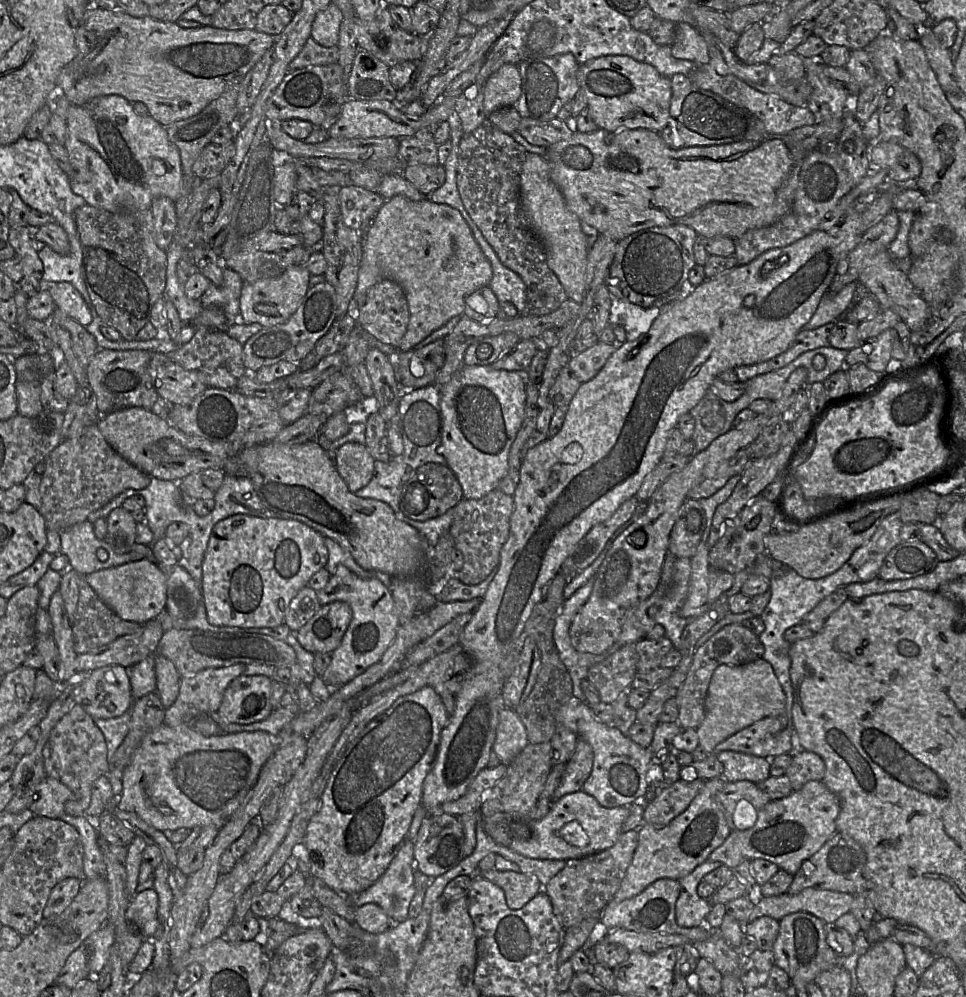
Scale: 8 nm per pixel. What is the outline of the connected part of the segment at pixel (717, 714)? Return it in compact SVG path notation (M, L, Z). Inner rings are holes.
M763 657L750 663L715 669L705 699L705 719L697 728L699 746L713 753L718 744L755 722L784 712L786 696L773 667Z

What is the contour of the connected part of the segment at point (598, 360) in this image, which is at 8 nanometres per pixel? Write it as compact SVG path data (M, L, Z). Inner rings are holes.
M597 342L593 347L571 357L567 366L580 384L594 378L615 351L617 344Z

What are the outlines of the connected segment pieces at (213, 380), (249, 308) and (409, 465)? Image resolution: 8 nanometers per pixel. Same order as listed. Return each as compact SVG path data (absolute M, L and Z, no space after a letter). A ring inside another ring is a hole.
M199 328L188 343L167 356L185 370L195 372L207 387L234 390L238 380L246 373L243 346L225 331Z
M292 265L277 277L259 279L253 283L243 283L239 301L239 324L260 324L272 327L285 323L298 309L309 286L310 272L305 265Z
M430 385L404 391L399 398L399 432L404 445L401 455L391 456L387 462L375 461L369 483L354 492L356 497L376 499L387 504L394 515L404 519L400 510L400 496L404 483L423 464L447 464L436 451L441 443L442 415L440 409L440 386Z

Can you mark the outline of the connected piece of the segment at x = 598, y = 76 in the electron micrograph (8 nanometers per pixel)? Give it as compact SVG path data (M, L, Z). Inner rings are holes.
M608 55L579 65L577 80L580 89L585 94L587 110L598 128L609 132L645 128L660 133L666 127L672 98L671 81L652 65L636 61L629 56Z

